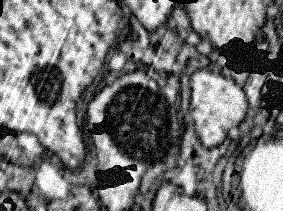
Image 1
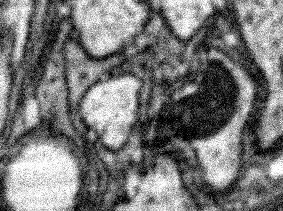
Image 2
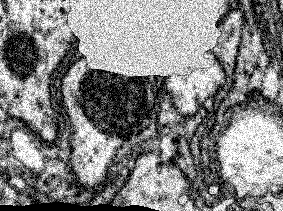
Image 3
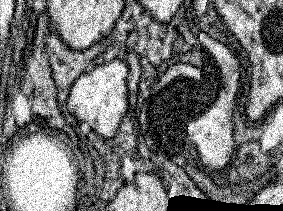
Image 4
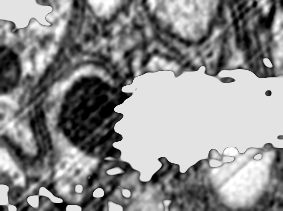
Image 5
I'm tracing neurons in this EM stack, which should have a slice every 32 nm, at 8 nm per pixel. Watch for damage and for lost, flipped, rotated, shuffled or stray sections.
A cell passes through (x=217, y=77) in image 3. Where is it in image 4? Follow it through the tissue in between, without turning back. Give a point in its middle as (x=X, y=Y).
(x=99, y=97)

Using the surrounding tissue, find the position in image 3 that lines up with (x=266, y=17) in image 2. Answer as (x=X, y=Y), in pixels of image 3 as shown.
(x=56, y=10)

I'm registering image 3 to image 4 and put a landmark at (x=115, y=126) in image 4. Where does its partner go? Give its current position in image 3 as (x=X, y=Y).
(x=177, y=103)

